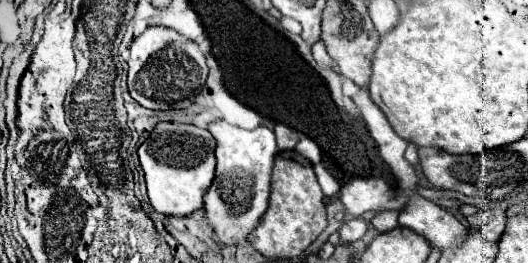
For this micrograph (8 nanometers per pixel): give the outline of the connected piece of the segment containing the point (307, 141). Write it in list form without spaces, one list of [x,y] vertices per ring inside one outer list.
[[[303,136],[303,138],[299,140],[299,144],[295,146],[295,150],[297,150],[301,156],[305,156],[307,160],[311,160],[313,164],[319,164],[319,162],[321,162],[321,152],[319,152],[317,144],[315,144],[311,138],[307,138],[307,136]]]

